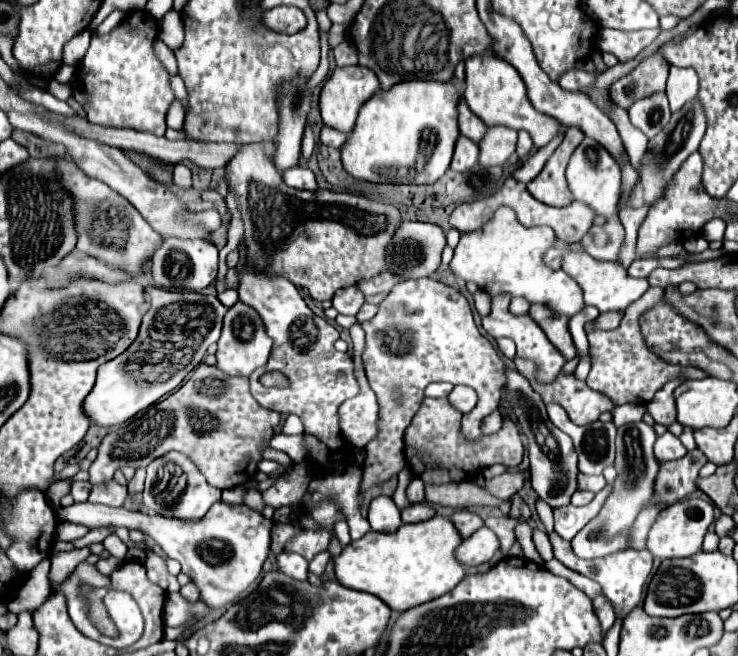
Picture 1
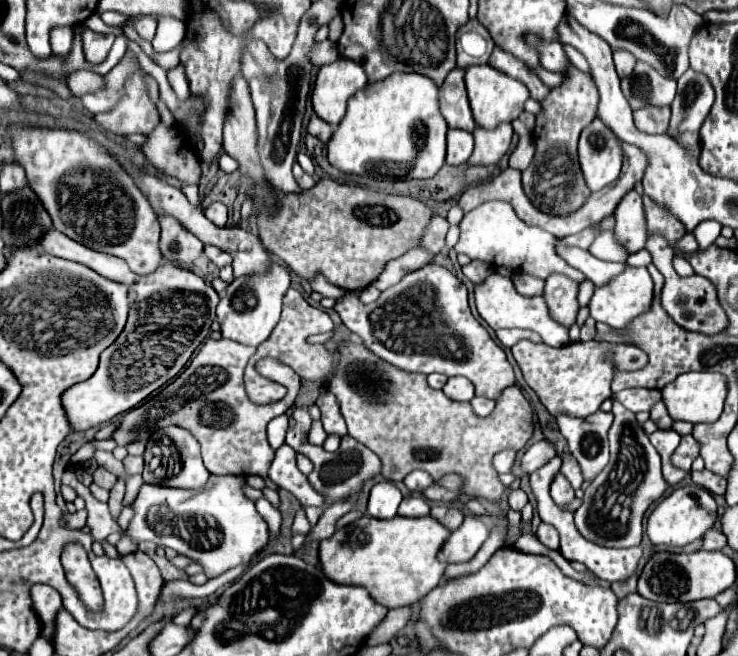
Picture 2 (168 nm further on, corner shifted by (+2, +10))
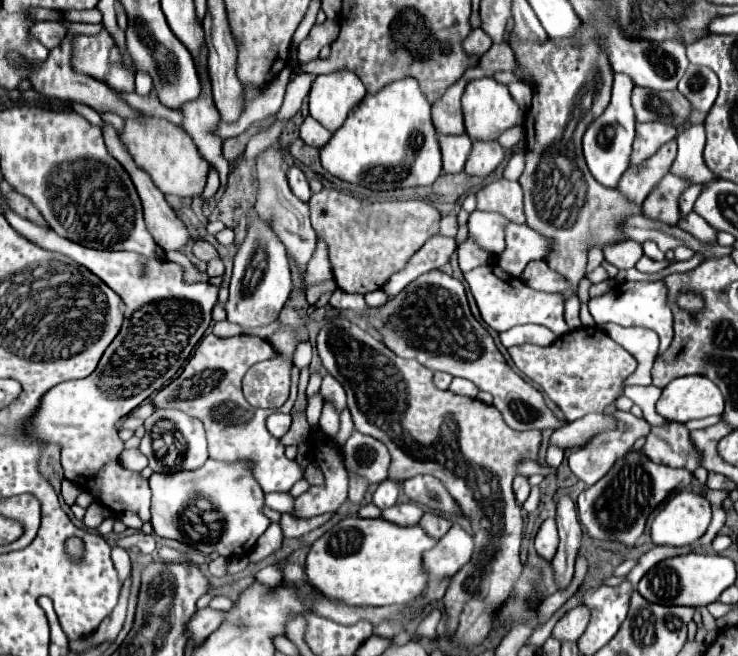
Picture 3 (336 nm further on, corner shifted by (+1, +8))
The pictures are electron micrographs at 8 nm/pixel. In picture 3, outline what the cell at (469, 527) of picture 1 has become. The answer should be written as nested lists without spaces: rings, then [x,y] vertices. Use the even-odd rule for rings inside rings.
[[[425,513],[419,521],[419,525],[433,537],[433,539],[441,539],[449,529],[451,529],[451,521],[441,517],[441,515],[435,515],[435,513]]]

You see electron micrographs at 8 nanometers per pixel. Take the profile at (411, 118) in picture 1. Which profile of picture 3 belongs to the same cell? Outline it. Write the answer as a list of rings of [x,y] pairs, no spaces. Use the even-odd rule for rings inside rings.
[[[405,77],[401,81],[385,85],[375,95],[365,95],[363,101],[349,111],[345,123],[333,133],[333,139],[321,149],[321,165],[331,175],[355,185],[369,187],[373,191],[431,185],[441,175],[443,161],[437,131],[431,121],[431,103],[421,93],[417,79]]]

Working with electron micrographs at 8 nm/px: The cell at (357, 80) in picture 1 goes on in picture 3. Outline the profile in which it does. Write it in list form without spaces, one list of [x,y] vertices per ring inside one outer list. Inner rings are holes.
[[[353,71],[319,75],[309,93],[309,113],[329,131],[337,131],[347,113],[365,97],[365,85]]]

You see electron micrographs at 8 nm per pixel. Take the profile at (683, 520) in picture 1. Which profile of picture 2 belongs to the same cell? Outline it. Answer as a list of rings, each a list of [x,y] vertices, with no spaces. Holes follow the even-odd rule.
[[[686,485],[680,489],[674,489],[666,499],[662,499],[656,509],[650,513],[646,523],[646,533],[654,545],[676,545],[684,547],[698,537],[702,537],[708,529],[712,529],[716,523],[716,501],[698,485]]]

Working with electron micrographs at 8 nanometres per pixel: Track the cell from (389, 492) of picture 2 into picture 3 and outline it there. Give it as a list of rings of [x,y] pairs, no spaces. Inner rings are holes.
[[[385,479],[383,483],[377,485],[373,493],[373,503],[383,511],[397,503],[397,495],[399,495],[399,483],[393,479]]]

